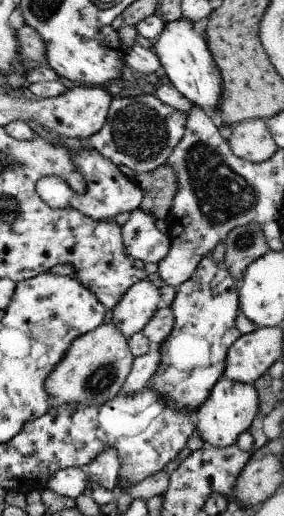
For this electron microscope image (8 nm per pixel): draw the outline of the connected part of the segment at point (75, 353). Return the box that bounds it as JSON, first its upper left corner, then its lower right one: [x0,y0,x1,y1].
[44,323,135,410]

